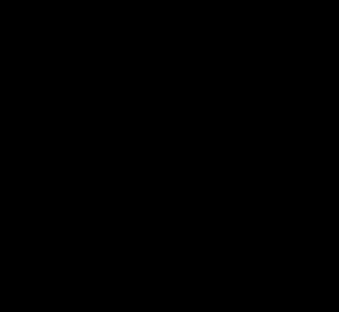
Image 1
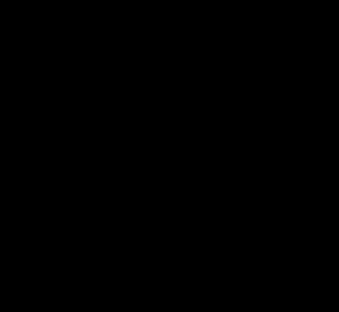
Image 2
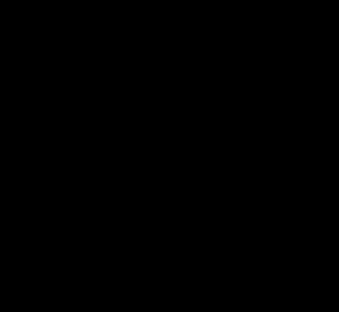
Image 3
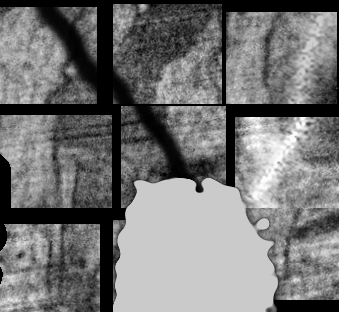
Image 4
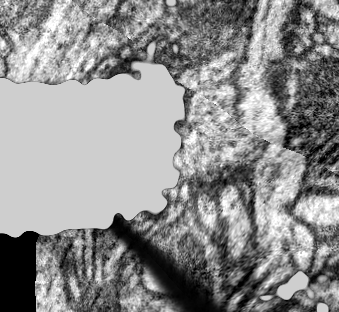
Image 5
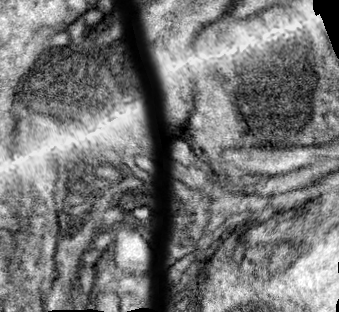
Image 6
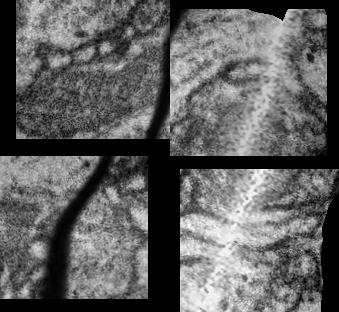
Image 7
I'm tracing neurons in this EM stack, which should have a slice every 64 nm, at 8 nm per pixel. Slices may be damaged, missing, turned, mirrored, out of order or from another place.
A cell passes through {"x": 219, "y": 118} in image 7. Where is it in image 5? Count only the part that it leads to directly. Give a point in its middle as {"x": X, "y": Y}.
{"x": 325, "y": 87}

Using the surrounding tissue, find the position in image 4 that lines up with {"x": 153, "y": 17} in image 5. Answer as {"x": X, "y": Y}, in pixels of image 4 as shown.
{"x": 123, "y": 23}

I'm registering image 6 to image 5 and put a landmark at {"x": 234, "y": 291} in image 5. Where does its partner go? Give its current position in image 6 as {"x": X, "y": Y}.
{"x": 213, "y": 215}

